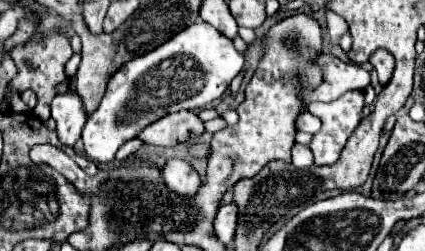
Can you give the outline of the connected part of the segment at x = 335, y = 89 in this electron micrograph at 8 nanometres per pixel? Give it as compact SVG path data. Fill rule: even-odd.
M323 52L321 58L317 58L317 66L323 72L323 82L315 90L299 92L299 98L305 102L333 102L347 90L365 90L369 86L369 72L353 62L345 64L333 54Z

